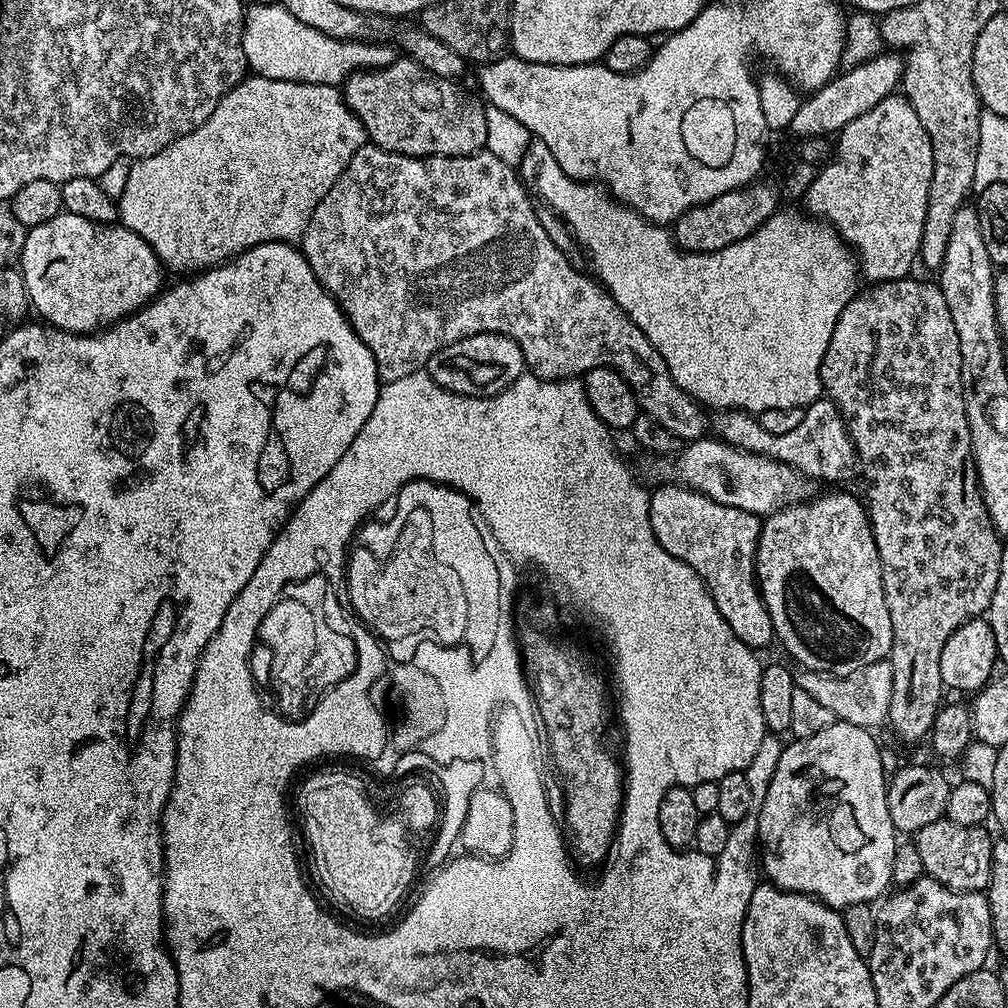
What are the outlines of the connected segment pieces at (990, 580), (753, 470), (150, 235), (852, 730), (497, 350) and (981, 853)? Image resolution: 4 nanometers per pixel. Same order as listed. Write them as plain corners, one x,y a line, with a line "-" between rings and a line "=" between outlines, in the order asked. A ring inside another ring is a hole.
905,278
903,280
882,280
868,286
868,289
861,291
852,297
847,306
842,310
842,314
838,318
838,322
834,326
834,334
830,338
830,346
826,346
826,354
822,358
822,366
820,367
820,383
823,391
826,393
827,399
833,400
838,406
840,417
844,419
846,430
850,434
850,438
856,447
856,459
858,461
859,471
864,472
864,484
868,487
868,500
866,496
866,507
868,509
868,520
872,524
872,533
874,534
874,542
878,546
878,554
882,562
882,586
886,594
886,610
890,610
890,626
892,627
892,673
894,674
894,686
890,694
890,710
888,711
887,723
892,724
892,728
896,731
896,736
900,740
905,740
908,744
916,744
920,739
927,737
932,730
932,723
936,717
936,713
942,707
942,699
940,695
946,692
944,683
942,682
942,646
946,646
946,638
950,638
950,634
954,634
954,630
958,630
958,626
962,626
967,620
974,620
983,617
987,613
990,606
990,598
994,598
994,586
998,586
998,570
1002,562
1002,550
1005,545
1002,543
1001,533
996,531
996,527
990,522
990,514
986,514
986,506
984,499
980,493
980,484
976,481
976,463
972,457
972,443
970,442
970,422
966,422
966,402
964,401
964,383
962,382
962,346
958,346
958,330
954,330
954,318
950,318
950,306
946,306
946,298
942,294
939,283
932,282
927,284
924,280
912,280
913,278
=
719,438
708,439
685,443
671,458
653,459
656,461
652,464
652,472
657,481
683,484
685,488
709,496
714,502
722,502
722,506
734,506
761,518
809,495
809,481
790,466
744,448
735,448
=
248,74
238,86
234,86
220,99
214,114
210,114
210,118
206,118
206,122
202,122
202,126
198,126
198,130
170,142
170,146
166,146
166,150
158,150
158,154
147,156
133,163
126,188
118,199
118,220
123,227
134,230
134,234
141,236
152,247
154,254
165,269
172,271
173,268
176,272
184,272
180,274
199,274
209,268
217,268
220,264
232,260
238,254
259,244
278,242
279,240
299,241
303,237
318,202
322,202
322,198
326,198
330,186
334,186
334,182
338,182
338,178
342,174
342,170
346,170
350,158
354,158
356,151
365,142
366,133
362,122
348,109
348,105
342,99
341,89
337,85
275,80
=
837,722
826,726
826,730
818,730
818,734
810,734
810,738
793,739
792,744
790,742
784,744
782,758
778,758
778,766
774,770
774,778
770,778
770,790
766,790
766,798
762,798
754,816
756,832
760,835
758,860
762,865
762,872
764,868
765,874
768,875
765,876
767,883
775,884
776,887
787,892
800,892
803,896
814,896
823,904
829,904
837,910
843,910
855,904
872,904
879,901
889,891
893,883
891,866
898,847
898,833
896,827
890,822
888,780
880,773
880,748
872,736
875,735
867,728
856,728
852,724
=
483,332
460,339
433,354
424,370
443,389
460,396
494,396
506,389
525,373
521,347
508,335
=
947,818
922,826
914,833
914,843
925,873
942,882
942,886
959,892
984,892
990,882
994,839
988,830
984,826
957,826

